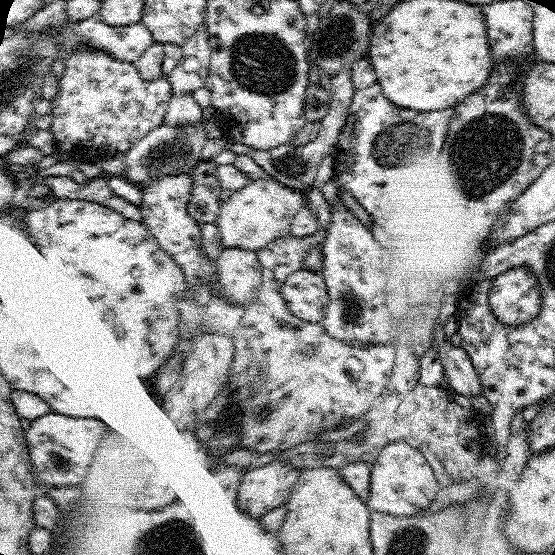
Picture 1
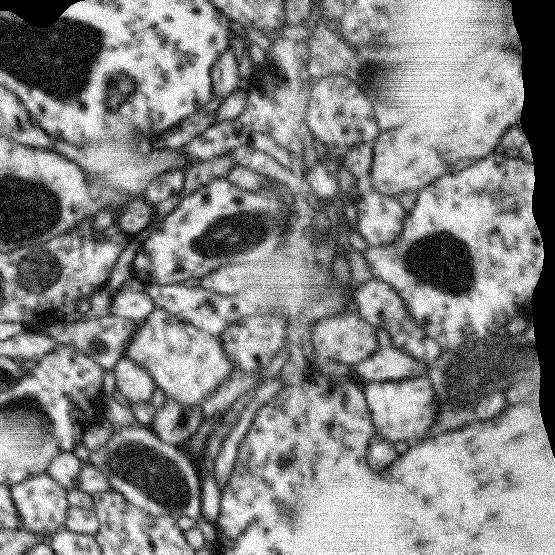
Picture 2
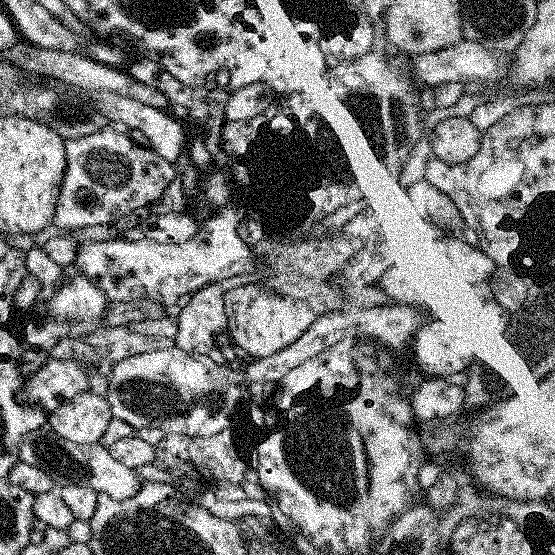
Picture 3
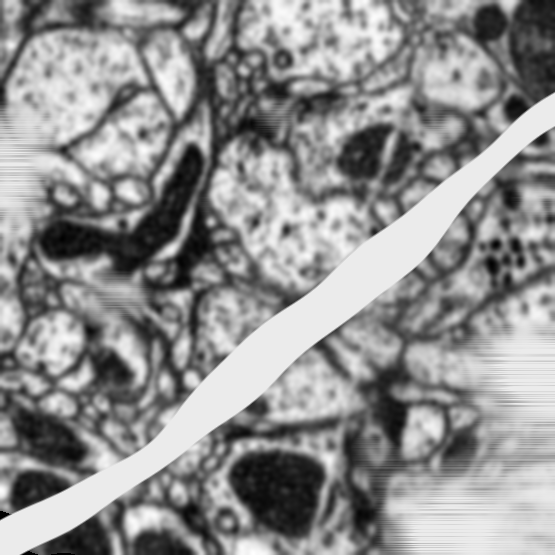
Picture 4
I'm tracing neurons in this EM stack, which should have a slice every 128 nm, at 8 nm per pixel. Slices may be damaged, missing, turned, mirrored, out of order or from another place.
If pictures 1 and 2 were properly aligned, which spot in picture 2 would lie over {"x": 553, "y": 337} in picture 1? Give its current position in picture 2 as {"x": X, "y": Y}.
{"x": 138, "y": 27}

